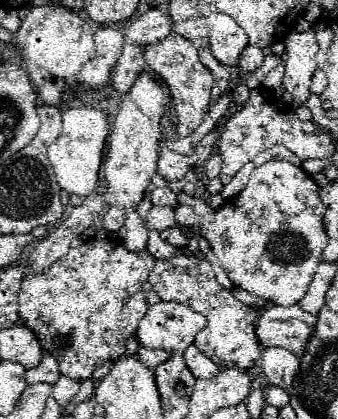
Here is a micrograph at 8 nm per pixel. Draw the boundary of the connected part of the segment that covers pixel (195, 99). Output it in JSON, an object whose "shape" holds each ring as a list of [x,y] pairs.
{"shape":[[[170,34],[160,42],[144,46],[144,62],[148,64],[150,70],[158,72],[166,80],[166,84],[170,86],[170,92],[172,92],[172,98],[174,98],[174,108],[176,108],[178,122],[180,122],[178,124],[178,134],[186,136],[186,134],[194,132],[200,126],[200,122],[204,120],[204,116],[208,112],[208,106],[212,104],[210,88],[214,84],[214,76],[200,62],[198,50],[186,38],[182,38],[178,34]]]}

